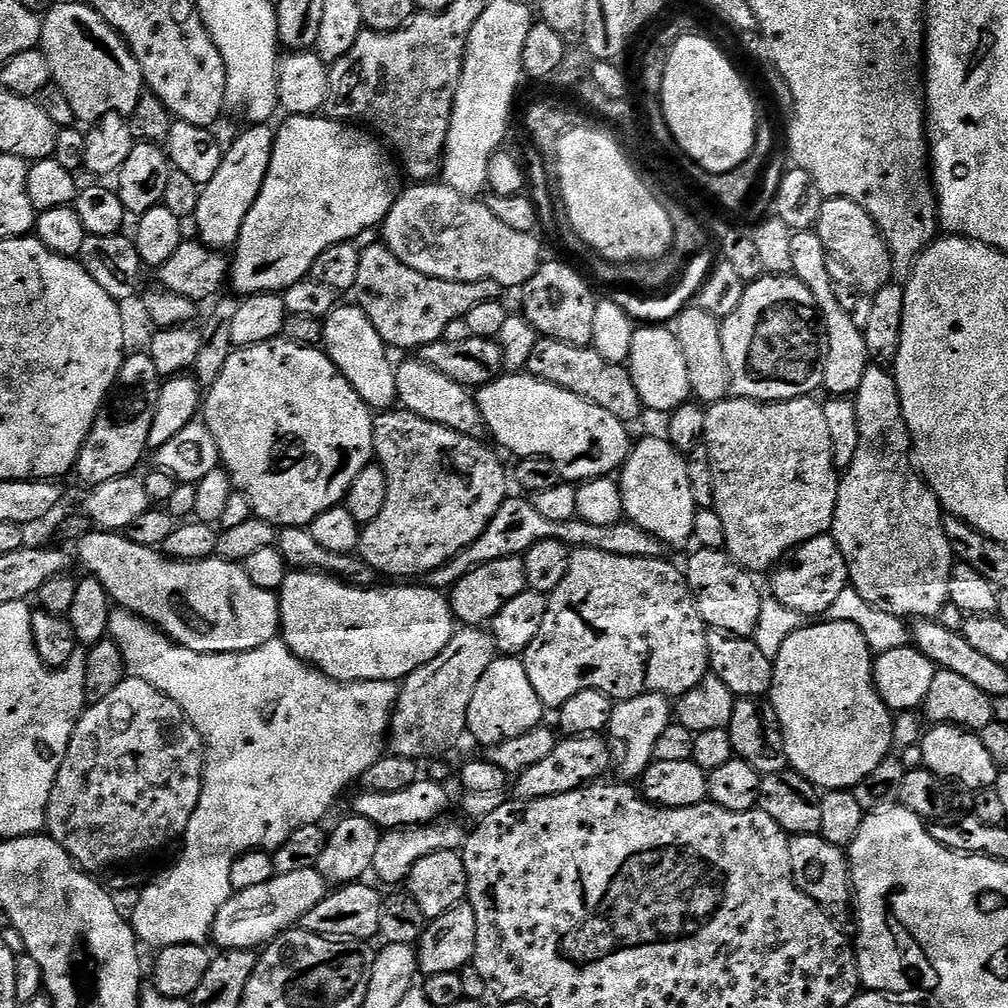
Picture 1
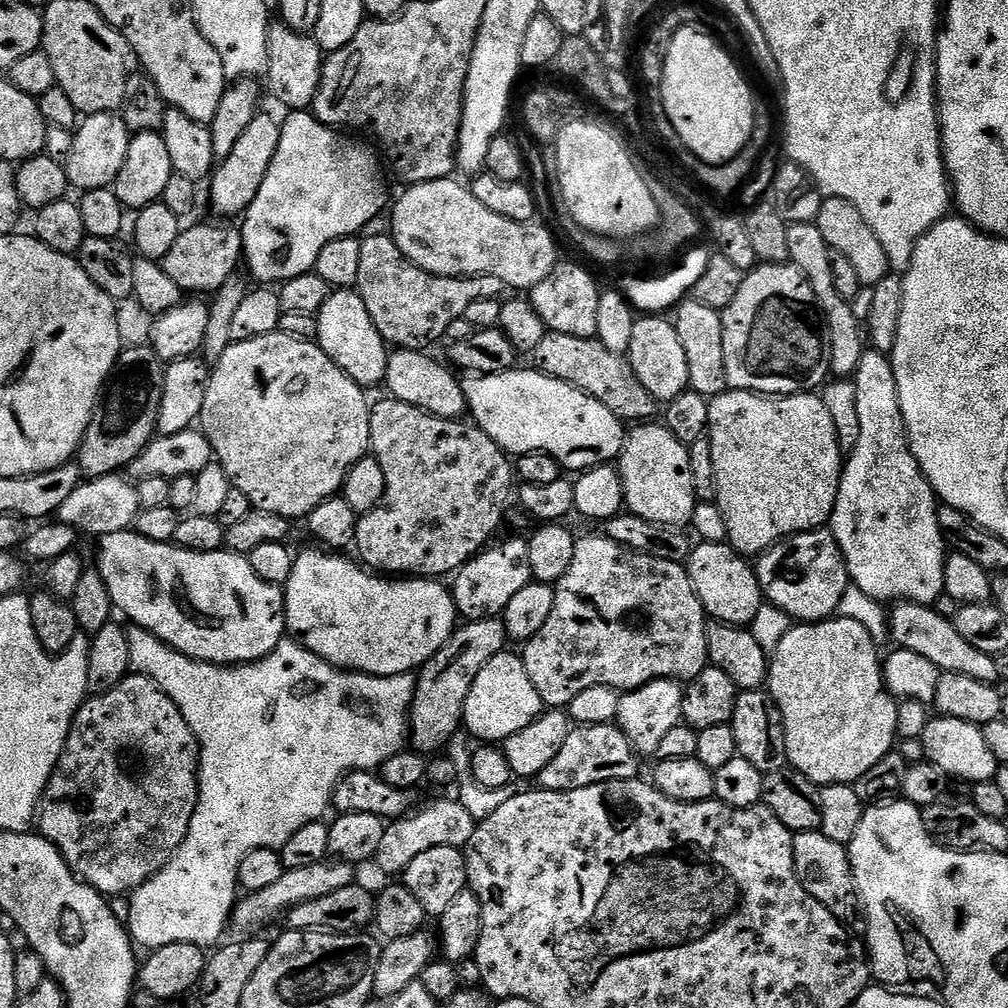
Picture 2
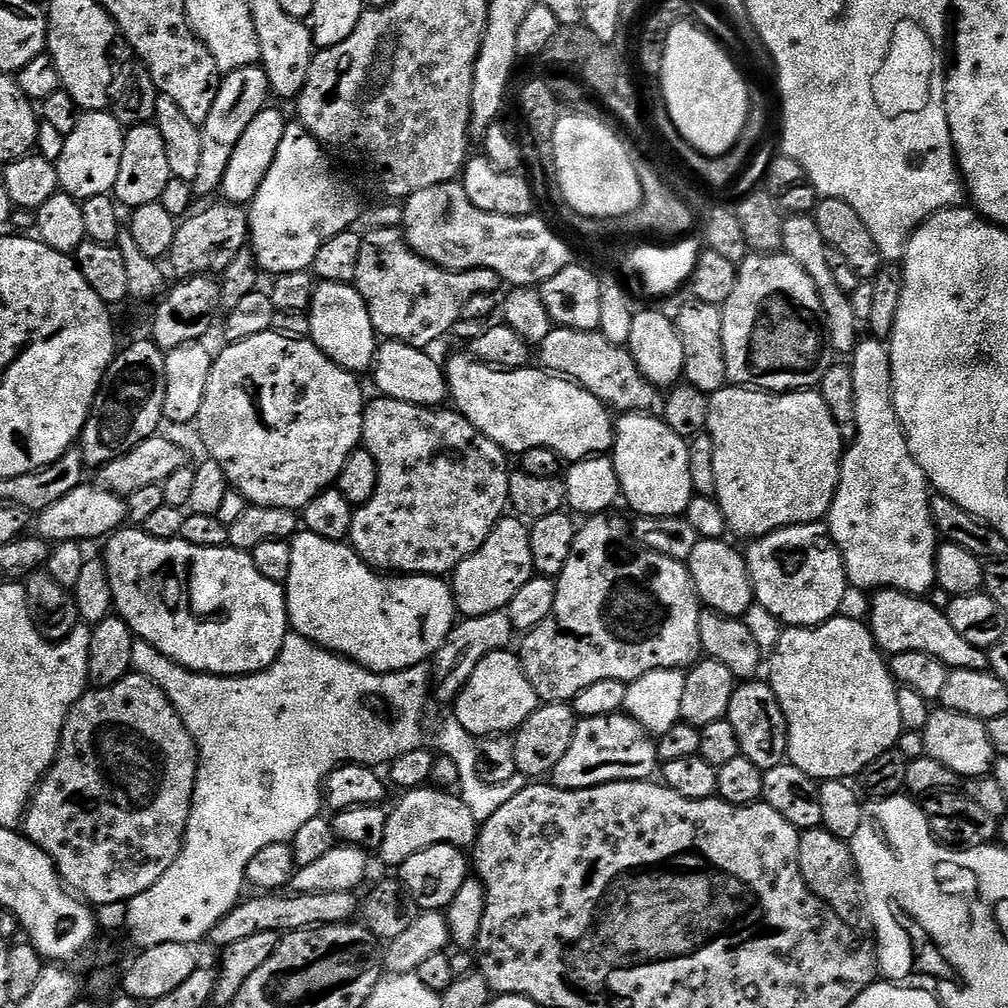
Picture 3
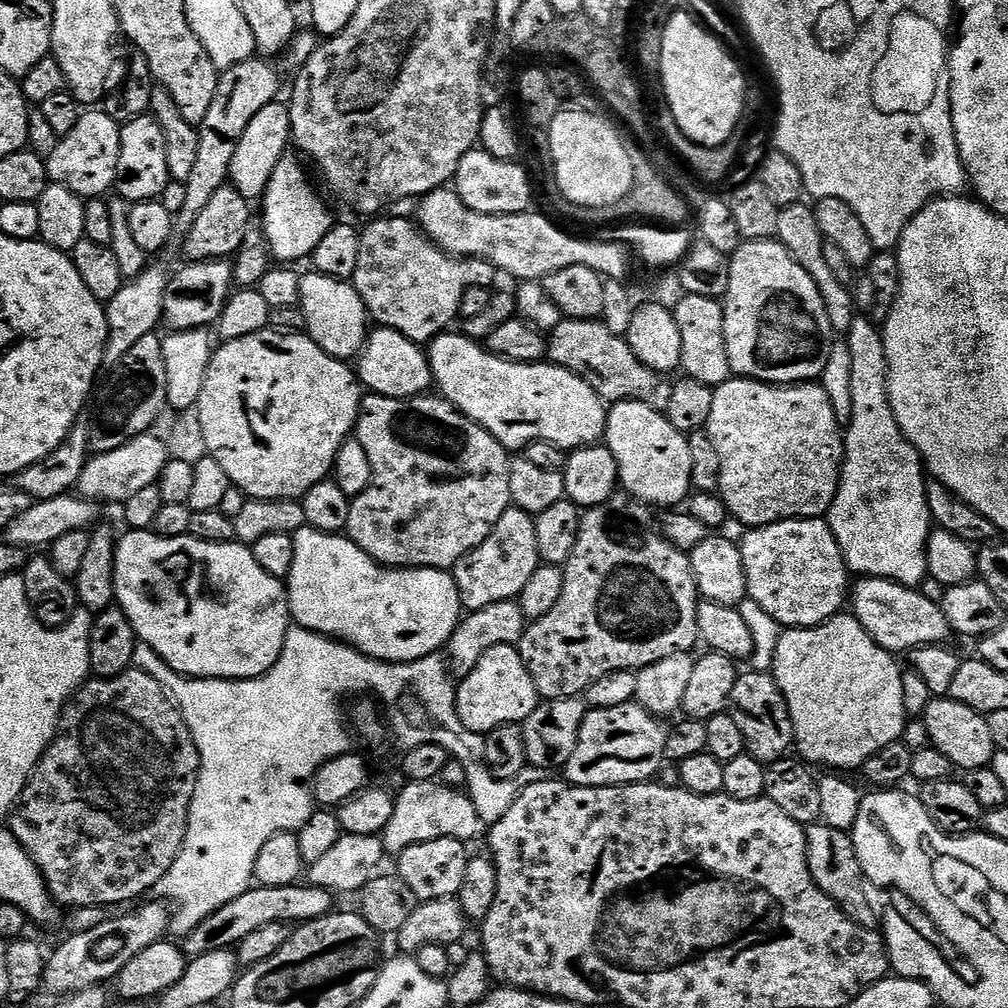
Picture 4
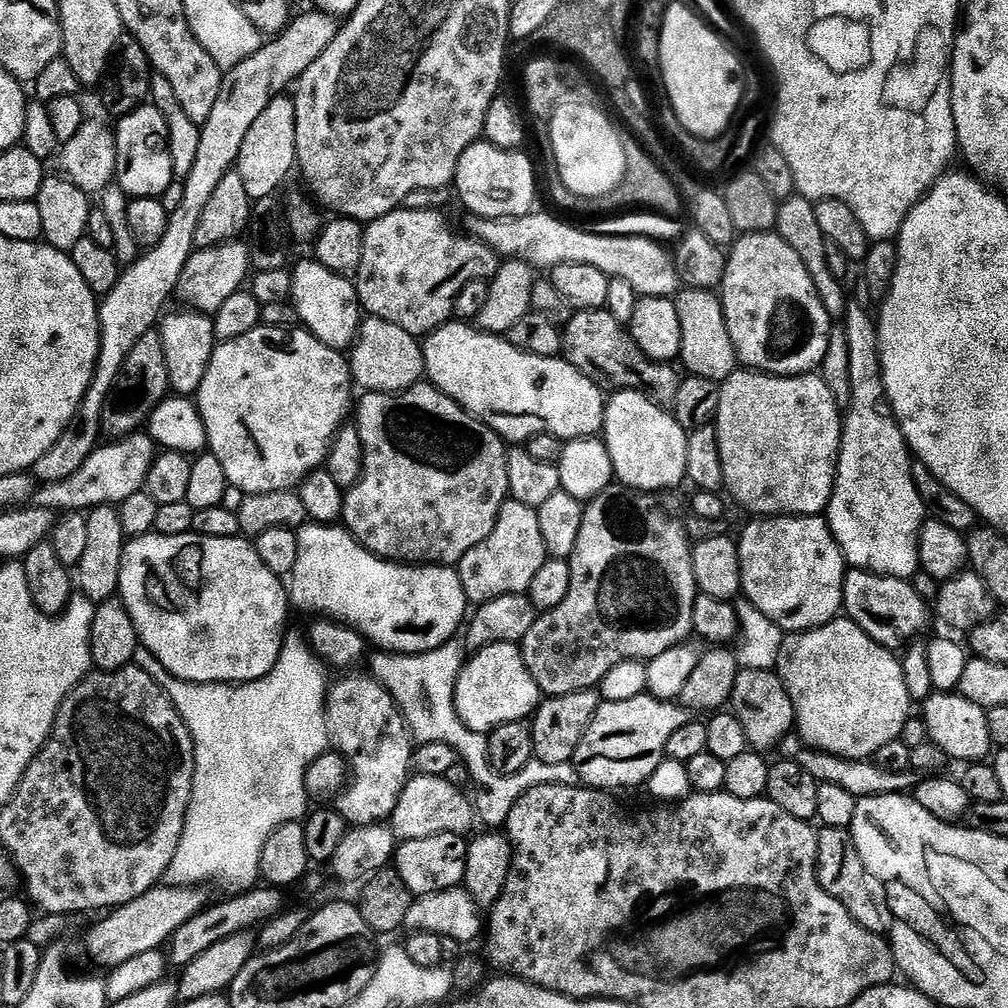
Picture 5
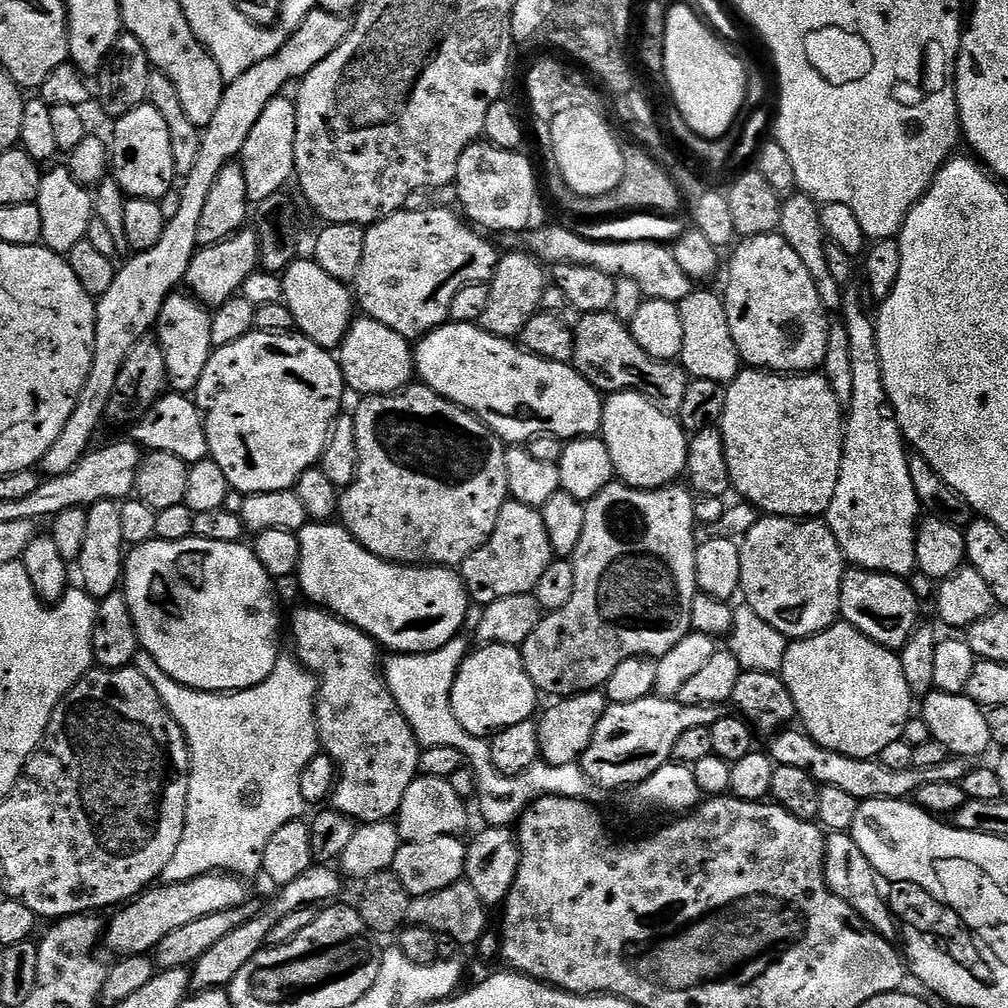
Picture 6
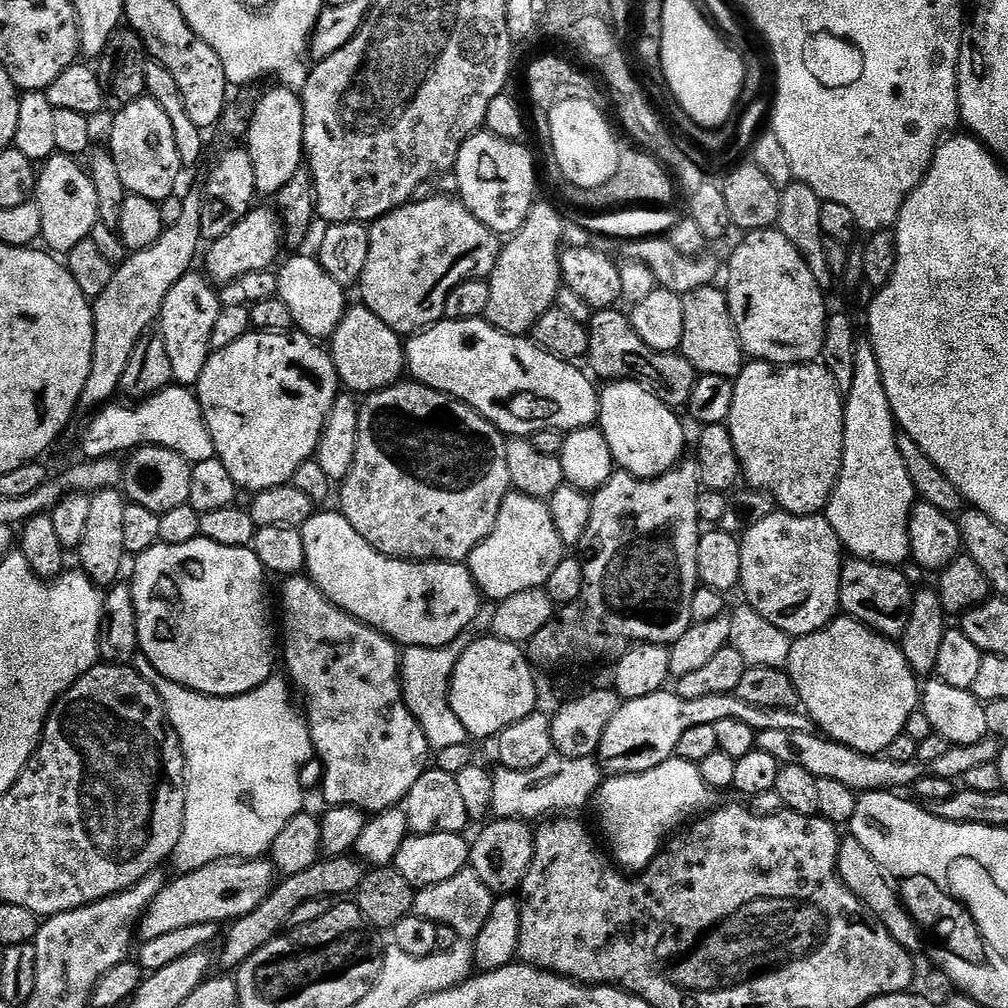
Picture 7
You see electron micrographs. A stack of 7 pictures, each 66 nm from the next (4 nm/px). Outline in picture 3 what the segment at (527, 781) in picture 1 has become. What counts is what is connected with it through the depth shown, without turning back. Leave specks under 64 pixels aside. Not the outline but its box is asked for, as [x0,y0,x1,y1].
[550,716,657,790]

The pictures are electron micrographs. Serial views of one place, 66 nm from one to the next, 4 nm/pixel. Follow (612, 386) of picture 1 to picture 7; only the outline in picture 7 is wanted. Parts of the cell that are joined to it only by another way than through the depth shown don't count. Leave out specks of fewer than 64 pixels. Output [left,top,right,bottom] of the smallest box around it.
[586,307,696,410]

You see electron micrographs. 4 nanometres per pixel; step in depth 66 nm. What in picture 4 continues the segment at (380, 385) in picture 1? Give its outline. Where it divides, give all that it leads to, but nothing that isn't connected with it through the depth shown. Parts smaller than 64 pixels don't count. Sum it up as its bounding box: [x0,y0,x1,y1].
[298,270,370,362]

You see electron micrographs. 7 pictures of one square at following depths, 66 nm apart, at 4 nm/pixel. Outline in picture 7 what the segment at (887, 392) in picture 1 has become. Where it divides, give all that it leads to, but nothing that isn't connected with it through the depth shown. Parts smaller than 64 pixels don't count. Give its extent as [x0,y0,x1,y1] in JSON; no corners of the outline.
[826,343,918,566]

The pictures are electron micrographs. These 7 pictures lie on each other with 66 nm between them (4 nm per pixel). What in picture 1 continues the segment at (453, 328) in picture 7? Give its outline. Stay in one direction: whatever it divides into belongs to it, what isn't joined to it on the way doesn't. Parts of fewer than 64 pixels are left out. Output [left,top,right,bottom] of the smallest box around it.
[475,374,630,482]

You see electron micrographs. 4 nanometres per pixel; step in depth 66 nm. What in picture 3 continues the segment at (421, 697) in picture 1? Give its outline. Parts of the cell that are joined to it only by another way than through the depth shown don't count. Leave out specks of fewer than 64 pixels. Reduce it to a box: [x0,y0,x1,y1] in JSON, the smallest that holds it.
[430,611,514,702]

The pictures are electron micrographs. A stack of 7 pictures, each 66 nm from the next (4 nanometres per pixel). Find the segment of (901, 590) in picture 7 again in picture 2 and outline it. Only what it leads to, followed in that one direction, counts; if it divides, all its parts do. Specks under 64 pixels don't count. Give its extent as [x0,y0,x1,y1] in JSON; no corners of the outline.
[888,602,997,683]

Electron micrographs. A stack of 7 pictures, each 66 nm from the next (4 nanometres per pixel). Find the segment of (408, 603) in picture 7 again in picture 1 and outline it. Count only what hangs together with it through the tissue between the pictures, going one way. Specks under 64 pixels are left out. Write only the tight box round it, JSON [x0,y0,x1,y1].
[279,570,454,684]

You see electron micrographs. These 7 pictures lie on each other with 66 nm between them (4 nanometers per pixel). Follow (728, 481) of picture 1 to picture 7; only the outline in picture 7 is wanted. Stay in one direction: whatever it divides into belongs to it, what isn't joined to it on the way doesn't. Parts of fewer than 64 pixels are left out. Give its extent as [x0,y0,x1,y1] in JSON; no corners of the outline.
[727,360,845,516]

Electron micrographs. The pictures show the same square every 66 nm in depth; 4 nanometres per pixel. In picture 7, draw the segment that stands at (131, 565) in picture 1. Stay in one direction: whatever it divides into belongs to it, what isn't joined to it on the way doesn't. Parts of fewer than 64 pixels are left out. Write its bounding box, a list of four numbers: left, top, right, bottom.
[130,539,278,696]

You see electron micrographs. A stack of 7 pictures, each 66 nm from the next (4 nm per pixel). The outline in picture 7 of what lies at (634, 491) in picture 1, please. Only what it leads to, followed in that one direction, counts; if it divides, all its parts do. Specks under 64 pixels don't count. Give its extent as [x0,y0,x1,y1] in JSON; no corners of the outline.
[598,380,684,480]

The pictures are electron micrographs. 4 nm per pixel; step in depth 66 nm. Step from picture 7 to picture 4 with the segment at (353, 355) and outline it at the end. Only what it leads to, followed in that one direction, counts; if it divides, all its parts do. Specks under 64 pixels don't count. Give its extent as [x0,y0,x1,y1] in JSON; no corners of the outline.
[358,327,434,400]

